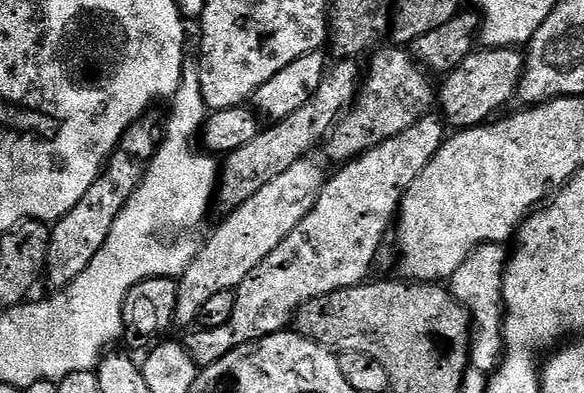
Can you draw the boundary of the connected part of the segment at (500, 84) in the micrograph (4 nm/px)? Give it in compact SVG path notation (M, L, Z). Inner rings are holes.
M478 48L474 50L471 56L467 56L467 60L463 60L463 64L459 64L459 68L444 75L442 82L445 83L439 86L440 117L454 131L486 125L490 119L502 113L500 110L509 101L511 103L514 101L524 68L525 54L520 49Z

